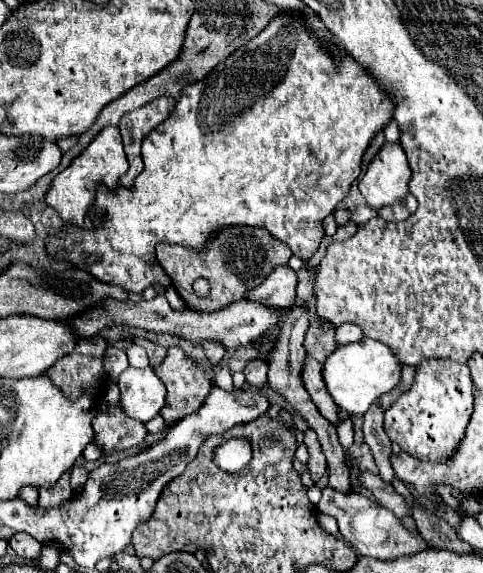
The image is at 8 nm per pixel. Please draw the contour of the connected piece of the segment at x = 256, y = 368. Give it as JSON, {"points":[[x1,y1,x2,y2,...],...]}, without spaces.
{"points":[[251,359,245,367,247,385,253,389,263,389,267,383,267,363,259,359]]}

